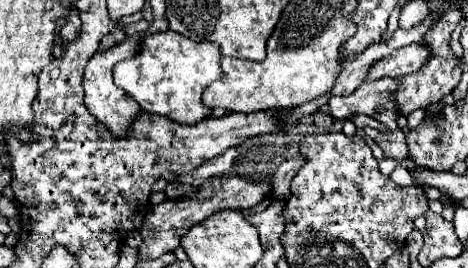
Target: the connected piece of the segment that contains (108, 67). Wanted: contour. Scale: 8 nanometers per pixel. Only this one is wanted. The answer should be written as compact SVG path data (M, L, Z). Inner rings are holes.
M146 31L146 33L140 33L140 35L134 35L134 37L130 37L130 39L124 39L120 45L114 45L112 49L98 51L98 53L88 61L86 71L84 71L84 91L86 91L84 103L86 103L88 111L90 111L100 123L104 123L106 129L108 129L114 137L118 137L118 139L124 137L124 135L128 135L128 131L130 131L132 123L136 121L136 117L142 115L144 111L142 111L142 107L140 107L136 101L132 101L132 97L130 97L126 91L122 91L122 89L118 89L118 87L114 85L114 81L112 81L112 67L114 67L118 61L128 59L128 57L132 57L132 55L136 53L142 35L148 35L148 31Z

